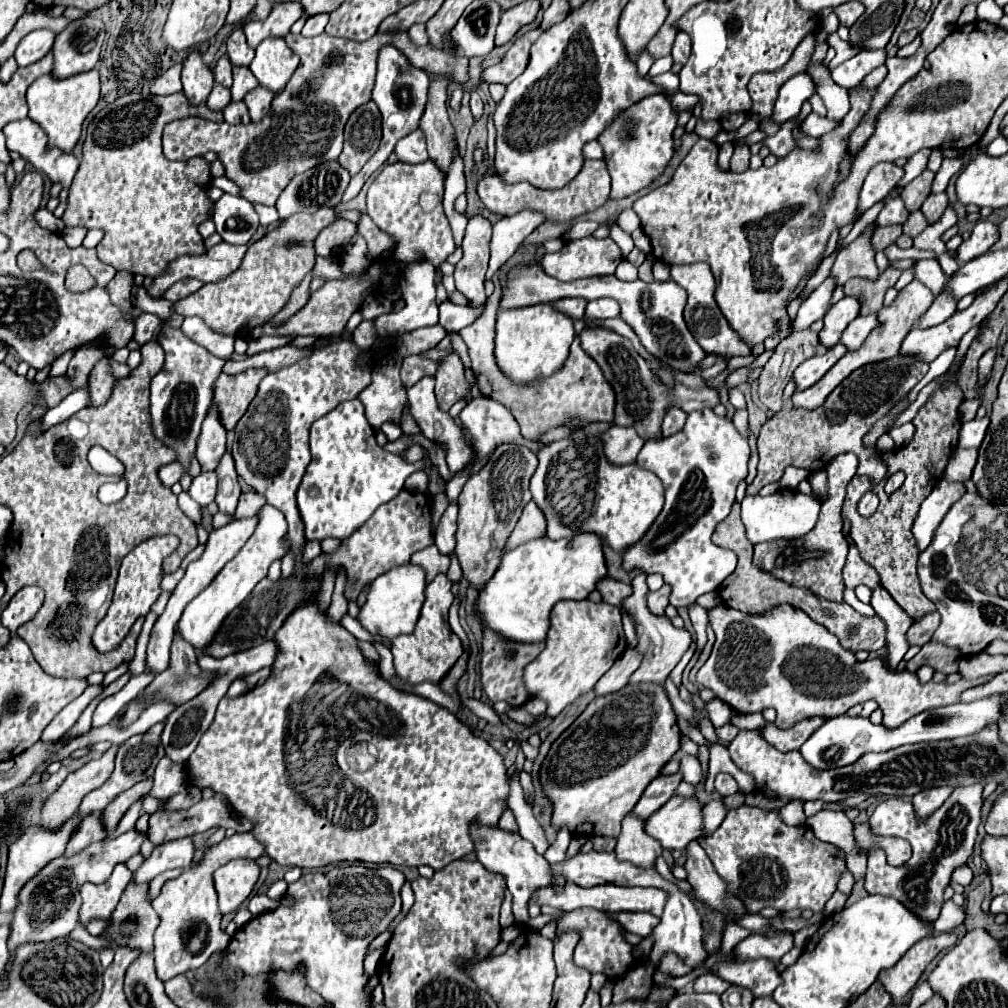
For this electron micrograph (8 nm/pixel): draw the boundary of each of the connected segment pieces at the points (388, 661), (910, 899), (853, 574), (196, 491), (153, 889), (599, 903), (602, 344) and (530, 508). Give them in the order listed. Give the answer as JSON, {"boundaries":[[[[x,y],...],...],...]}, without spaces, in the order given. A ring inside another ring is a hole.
{"boundaries":[[[[373,642],[375,650],[379,652],[379,658],[381,658],[381,668],[383,668],[383,678],[391,684],[391,664],[393,664],[393,654],[391,650],[383,644],[383,642]]],[[[983,784],[955,788],[953,794],[939,806],[929,818],[919,820],[911,802],[901,798],[883,800],[873,816],[869,818],[873,832],[881,836],[903,836],[913,848],[913,856],[905,866],[891,866],[887,854],[881,848],[873,848],[869,856],[869,868],[865,876],[865,888],[869,894],[885,894],[903,902],[911,912],[933,920],[935,912],[943,906],[943,888],[951,880],[953,868],[965,864],[973,852],[977,826],[981,822],[981,804],[983,804]]],[[[850,545],[845,566],[843,567],[843,580],[849,589],[855,589],[864,584],[871,590],[880,585],[876,570],[867,564],[854,545]]],[[[201,472],[189,486],[187,494],[199,504],[199,506],[207,506],[209,502],[213,502],[217,492],[217,474],[215,472]]],[[[171,870],[171,872],[163,872],[163,874],[159,874],[151,884],[149,884],[149,892],[147,892],[147,898],[149,898],[149,902],[153,902],[157,896],[159,896],[159,892],[161,892],[161,886],[165,884],[165,880],[171,880],[171,878],[175,878],[175,876],[179,876],[179,872],[183,872],[183,870]]],[[[566,881],[565,886],[561,890],[555,888],[555,884],[549,884],[549,886],[543,886],[543,888],[537,888],[529,900],[529,916],[539,916],[541,914],[541,906],[553,906],[553,908],[559,908],[559,910],[577,910],[577,908],[595,908],[595,910],[605,910],[605,912],[651,912],[655,916],[661,916],[663,914],[663,908],[665,908],[665,902],[667,902],[669,894],[661,888],[653,888],[653,886],[647,886],[647,888],[641,888],[641,886],[617,886],[617,884],[599,884],[599,886],[591,886],[591,888],[583,888],[579,884],[575,884],[571,881]]],[[[585,326],[583,332],[579,334],[579,338],[581,338],[583,350],[599,364],[607,382],[613,386],[613,390],[617,394],[615,424],[633,426],[643,440],[659,440],[661,438],[661,420],[663,420],[669,406],[681,406],[683,410],[693,412],[693,410],[703,410],[703,408],[715,408],[719,404],[719,392],[715,388],[691,390],[681,384],[675,384],[675,388],[671,390],[673,394],[667,394],[669,390],[663,384],[653,382],[653,374],[649,370],[649,364],[637,354],[633,344],[609,328]]],[[[529,502],[525,508],[523,508],[523,514],[515,526],[515,530],[511,532],[511,536],[507,538],[507,544],[505,544],[505,552],[529,542],[529,540],[535,540],[535,538],[543,538],[545,536],[545,520],[543,520],[543,512],[539,512],[537,504],[535,502]]]]}

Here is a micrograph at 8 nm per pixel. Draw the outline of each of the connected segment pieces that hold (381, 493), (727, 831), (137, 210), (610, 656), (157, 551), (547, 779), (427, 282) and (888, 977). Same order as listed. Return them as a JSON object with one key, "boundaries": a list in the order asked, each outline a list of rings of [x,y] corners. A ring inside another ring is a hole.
{"boundaries":[[[[347,400],[339,404],[335,410],[331,410],[327,416],[319,418],[311,426],[311,464],[307,466],[307,472],[303,476],[303,482],[297,490],[297,508],[301,512],[301,518],[305,522],[305,536],[307,540],[325,540],[325,538],[349,538],[357,528],[361,528],[371,514],[385,502],[393,500],[401,490],[405,478],[415,472],[423,470],[423,462],[407,464],[401,460],[401,456],[385,452],[375,442],[375,428],[365,418],[363,404],[355,400]]],[[[747,804],[729,810],[723,824],[709,838],[701,838],[701,846],[711,858],[717,874],[727,882],[727,890],[745,904],[747,912],[753,914],[765,906],[773,906],[779,912],[797,908],[821,912],[825,902],[833,896],[839,878],[847,870],[847,854],[835,844],[817,840],[809,826],[787,826],[775,812],[751,808]]],[[[197,52],[189,54],[183,64],[183,92],[169,96],[141,96],[139,92],[129,92],[117,98],[113,104],[105,106],[87,126],[87,136],[83,142],[81,166],[69,190],[67,210],[63,214],[65,226],[101,228],[105,232],[101,244],[97,246],[99,260],[111,264],[117,270],[127,270],[141,274],[145,278],[157,278],[167,272],[169,264],[181,256],[203,256],[207,252],[203,238],[199,234],[199,224],[211,216],[213,202],[207,196],[211,188],[211,162],[203,156],[191,158],[187,162],[171,162],[163,156],[163,128],[177,118],[199,116],[213,122],[223,122],[223,112],[211,112],[205,102],[213,90],[213,72],[203,64]]],[[[561,600],[551,610],[551,628],[545,650],[525,666],[523,680],[531,698],[547,702],[547,716],[555,718],[567,704],[581,694],[593,690],[601,674],[625,652],[627,638],[623,632],[623,616],[617,606],[591,600]]],[[[155,536],[151,540],[141,542],[139,546],[135,546],[121,562],[119,568],[119,578],[117,578],[117,586],[115,586],[115,594],[113,594],[113,602],[109,606],[107,616],[101,620],[101,624],[95,630],[93,636],[93,644],[99,652],[109,652],[111,648],[117,648],[119,642],[127,636],[127,632],[131,630],[133,622],[139,616],[145,616],[151,608],[151,604],[159,598],[161,588],[159,582],[163,578],[163,560],[173,554],[179,546],[179,538],[175,536]]],[[[635,684],[623,686],[619,692],[603,698],[595,698],[595,702],[591,702],[585,712],[551,744],[539,770],[541,790],[553,804],[553,828],[569,828],[573,836],[603,836],[617,840],[621,820],[637,804],[643,788],[659,776],[663,764],[679,750],[679,734],[677,716],[665,688],[655,688],[655,684]]],[[[413,264],[403,272],[403,284],[399,284],[407,304],[401,312],[381,314],[373,320],[379,336],[401,336],[421,326],[433,326],[439,320],[435,304],[435,284],[431,264]]],[[[953,932],[945,934],[933,934],[927,936],[911,946],[911,950],[901,956],[901,960],[887,970],[879,972],[881,984],[887,988],[887,992],[893,996],[893,1002],[903,1002],[905,994],[915,986],[927,964],[947,946],[953,946],[957,942],[957,936]]]]}

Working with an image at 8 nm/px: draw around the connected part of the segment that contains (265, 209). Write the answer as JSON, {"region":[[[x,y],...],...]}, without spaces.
{"region":[[[253,204],[255,206],[255,212],[259,214],[261,218],[261,226],[269,226],[273,222],[279,220],[279,214],[277,214],[277,208],[273,206],[263,206],[263,204]]]}

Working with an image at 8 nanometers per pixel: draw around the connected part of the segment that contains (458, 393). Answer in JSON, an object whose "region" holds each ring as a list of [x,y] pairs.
{"region":[[[451,350],[437,362],[435,378],[435,396],[439,402],[439,410],[443,408],[443,412],[447,412],[447,406],[451,408],[461,396],[469,396],[469,384],[463,376],[463,362],[457,352]]]}

